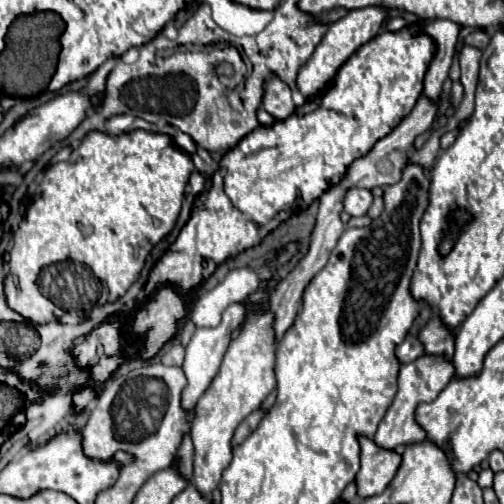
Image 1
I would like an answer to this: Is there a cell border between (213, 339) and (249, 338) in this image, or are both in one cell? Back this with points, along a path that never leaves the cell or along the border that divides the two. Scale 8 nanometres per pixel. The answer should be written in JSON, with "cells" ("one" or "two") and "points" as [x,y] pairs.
{"cells":"two","points":[[193,412],[200,397],[208,390],[210,383],[218,374],[231,340]]}

